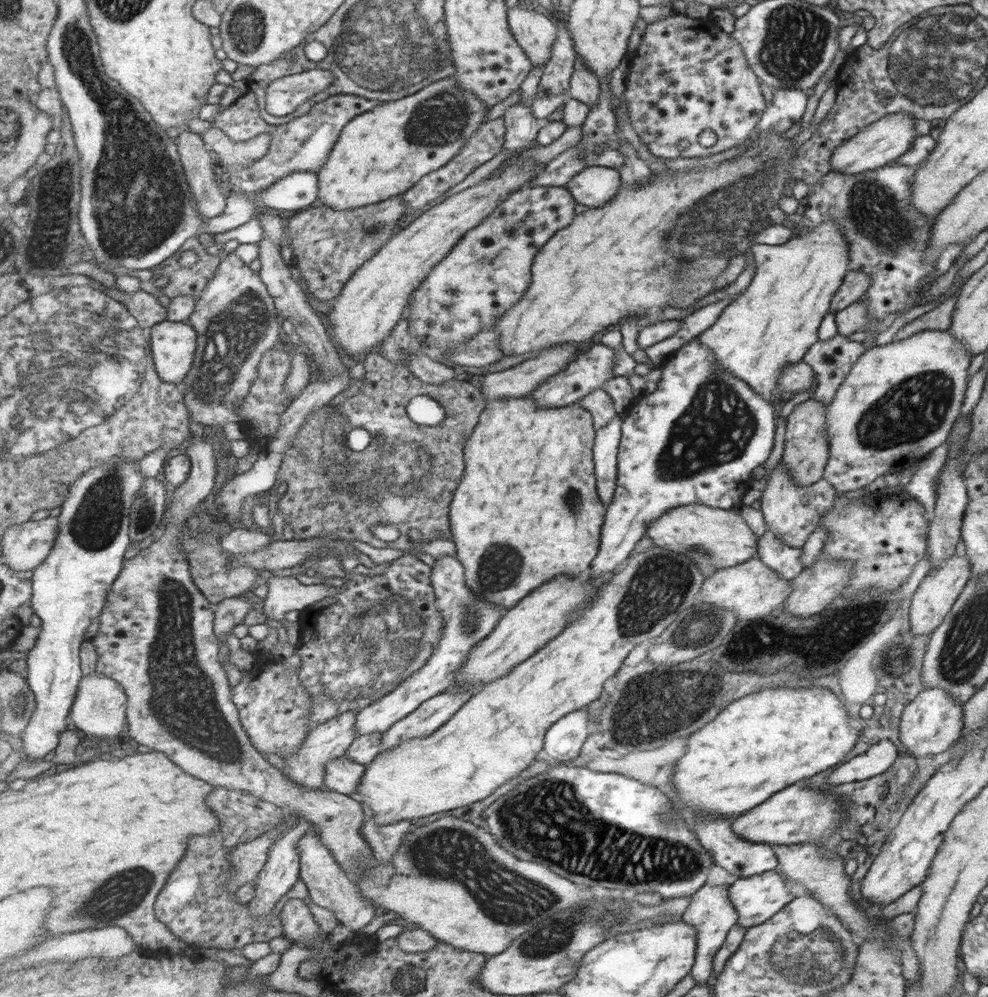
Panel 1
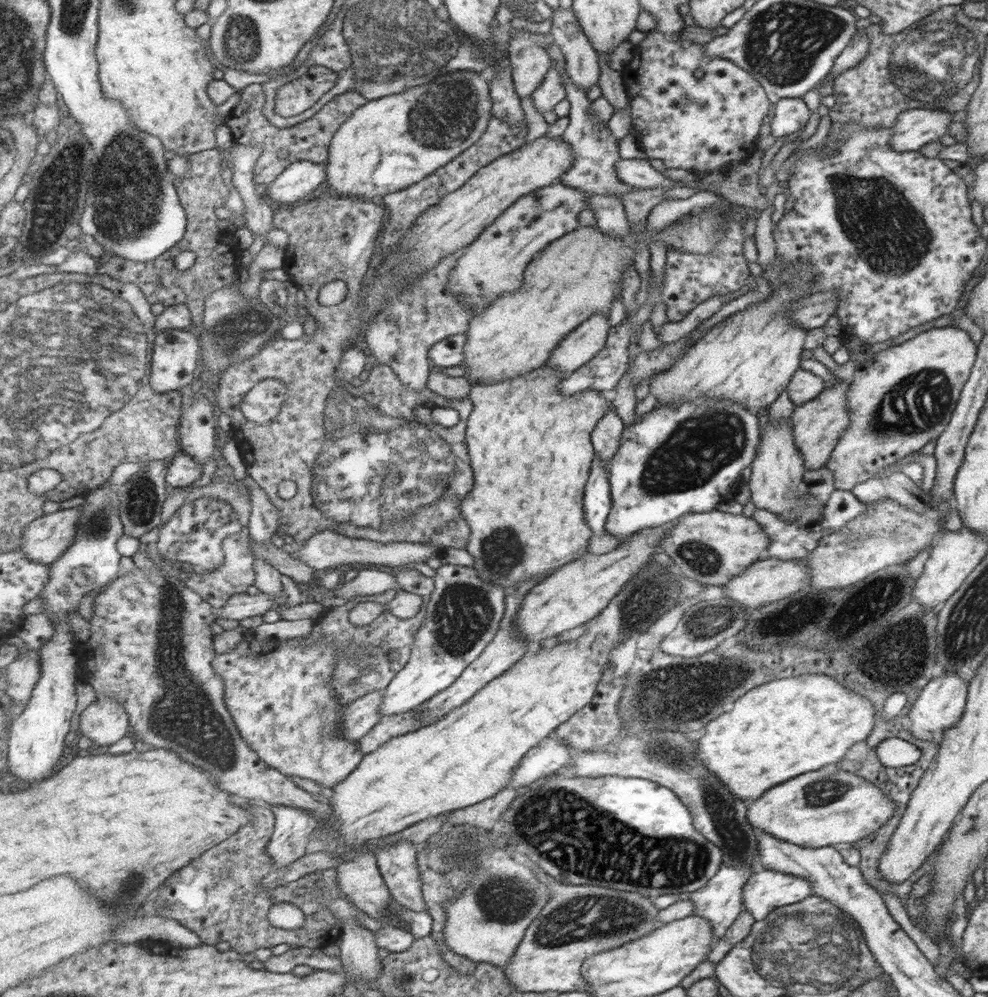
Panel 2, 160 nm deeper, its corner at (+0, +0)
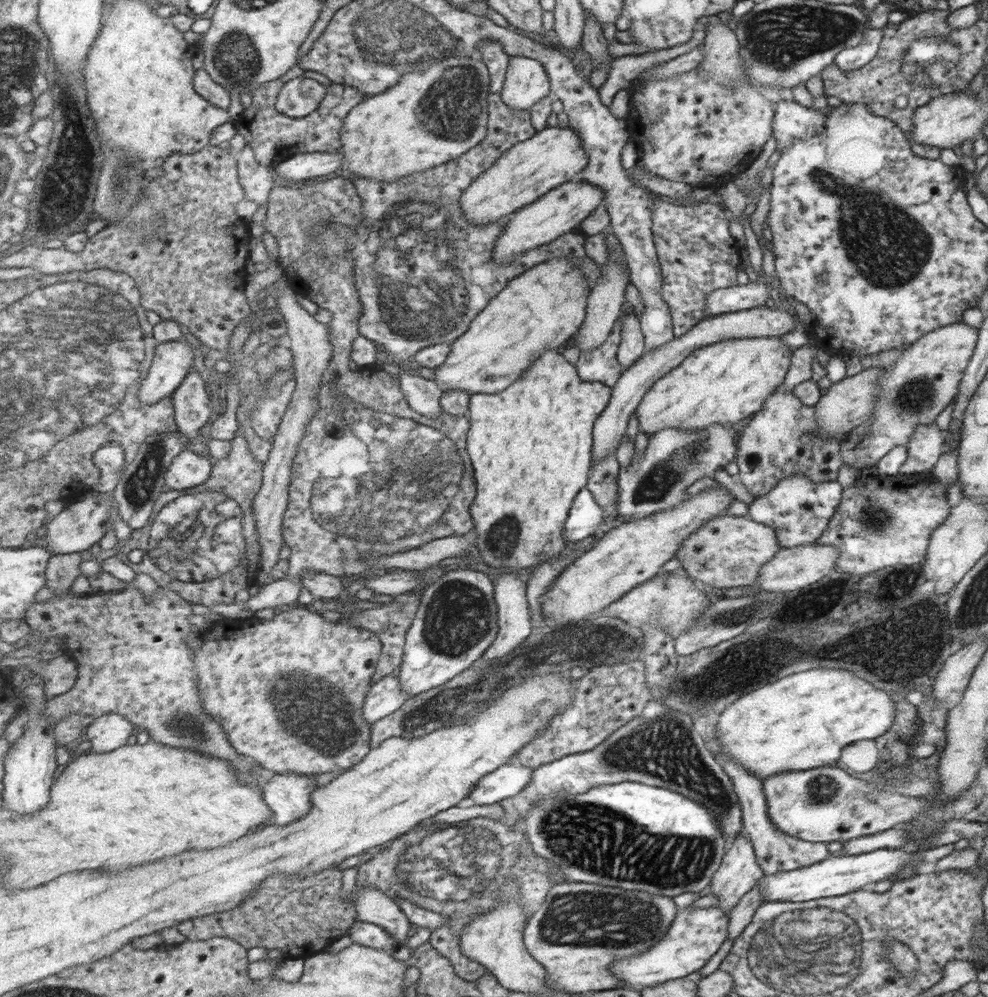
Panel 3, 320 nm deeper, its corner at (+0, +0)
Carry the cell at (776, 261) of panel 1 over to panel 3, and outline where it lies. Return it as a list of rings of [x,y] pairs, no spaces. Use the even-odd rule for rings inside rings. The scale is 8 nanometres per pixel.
[[[779,337],[729,338],[691,351],[675,368],[661,375],[644,392],[636,407],[637,429],[645,437],[665,428],[701,431],[711,424],[732,427],[733,424],[754,415],[784,381],[791,350]]]

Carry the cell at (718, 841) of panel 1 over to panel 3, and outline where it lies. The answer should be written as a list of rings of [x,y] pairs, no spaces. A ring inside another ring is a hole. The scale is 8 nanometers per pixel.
[[[649,699],[639,715],[613,731],[599,747],[564,756],[534,769],[531,782],[521,795],[532,806],[537,806],[546,798],[585,794],[595,786],[625,781],[671,788],[673,792],[689,797],[689,800],[697,800],[711,811],[727,848],[737,835],[743,833],[742,809],[731,777],[712,753],[705,750],[703,740],[691,726],[689,715],[674,711],[655,699]]]

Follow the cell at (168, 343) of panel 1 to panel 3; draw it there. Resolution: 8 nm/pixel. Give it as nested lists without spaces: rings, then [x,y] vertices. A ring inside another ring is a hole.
[[[185,339],[159,344],[147,378],[139,389],[141,402],[159,403],[174,392],[192,371],[195,354]]]

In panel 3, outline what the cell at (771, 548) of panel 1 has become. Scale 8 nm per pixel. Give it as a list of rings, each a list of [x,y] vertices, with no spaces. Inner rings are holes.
[[[787,476],[767,495],[754,498],[748,505],[751,520],[768,525],[776,533],[781,548],[813,544],[823,534],[830,516],[839,504],[842,488],[836,481],[816,483],[805,476]]]

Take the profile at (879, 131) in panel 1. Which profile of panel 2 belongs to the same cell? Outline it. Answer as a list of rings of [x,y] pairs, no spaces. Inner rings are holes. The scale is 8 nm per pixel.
[[[905,109],[905,112],[897,116],[896,123],[891,125],[891,146],[897,152],[918,151],[923,144],[937,141],[947,133],[947,126],[952,120],[954,120],[952,113],[945,112],[944,109]]]

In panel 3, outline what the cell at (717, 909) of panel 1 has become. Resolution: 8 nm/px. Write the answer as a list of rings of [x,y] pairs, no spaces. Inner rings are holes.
[[[744,833],[737,835],[731,846],[724,851],[723,862],[708,884],[709,894],[717,897],[715,908],[728,913],[740,902],[741,897],[757,886],[763,876],[765,875],[757,864],[751,841]]]

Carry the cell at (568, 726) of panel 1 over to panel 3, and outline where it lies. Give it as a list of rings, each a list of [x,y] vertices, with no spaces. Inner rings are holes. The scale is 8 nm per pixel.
[[[511,762],[491,774],[484,776],[480,783],[473,787],[461,806],[465,808],[486,806],[495,807],[499,800],[520,794],[531,782],[534,769],[524,767],[519,762]]]

